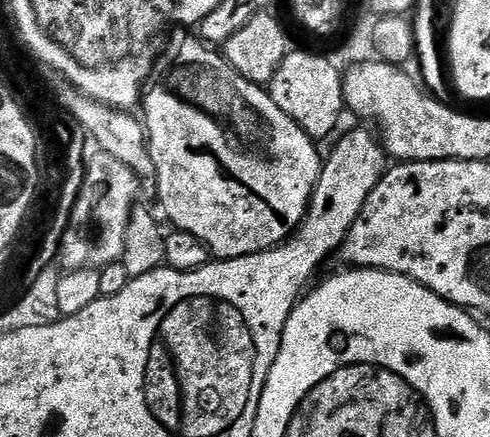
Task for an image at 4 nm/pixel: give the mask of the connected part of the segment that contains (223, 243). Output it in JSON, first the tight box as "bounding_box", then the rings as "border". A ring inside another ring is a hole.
{"bounding_box":[143,39,323,260],"border":[[[200,39],[183,41],[178,46],[173,61],[166,66],[165,73],[161,77],[159,76],[148,85],[143,96],[143,109],[145,108],[143,125],[157,175],[156,199],[161,200],[161,208],[169,215],[169,220],[173,223],[172,227],[187,234],[195,234],[195,238],[202,240],[214,257],[223,260],[234,260],[247,254],[265,252],[269,248],[275,248],[278,244],[285,243],[305,217],[305,211],[309,208],[309,199],[313,197],[317,179],[321,177],[323,156],[322,153],[317,153],[318,145],[290,116],[283,114],[283,110],[279,110],[279,106],[275,106],[275,102],[262,85],[253,84],[247,78],[240,76],[225,61],[225,57],[220,51],[214,50]]]}

